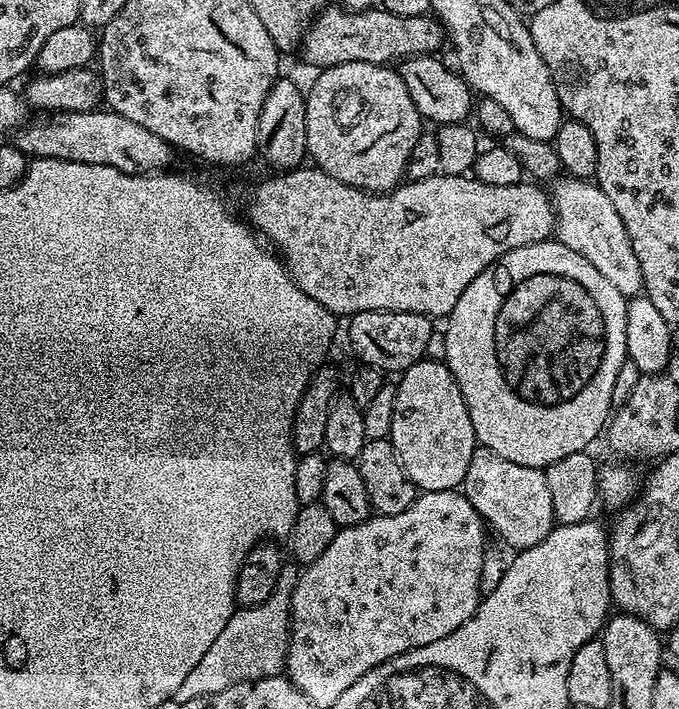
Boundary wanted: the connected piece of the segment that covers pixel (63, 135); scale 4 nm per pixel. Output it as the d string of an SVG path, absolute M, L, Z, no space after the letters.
M93 110L90 112L59 112L53 116L38 118L42 120L34 121L35 119L33 119L31 122L25 123L23 128L15 129L15 146L18 150L22 150L24 155L29 158L35 158L37 160L65 160L66 162L82 162L83 164L89 164L90 166L106 166L109 164L110 166L114 166L114 170L122 170L131 176L151 174L161 170L168 170L173 167L172 155L174 155L174 149L172 145L167 144L165 140L158 138L158 134L153 134L151 130L146 130L146 126L138 126L138 122L130 122L130 118L122 118L122 114L118 114L117 112L113 112L111 110L103 110L104 112L100 111L101 110Z

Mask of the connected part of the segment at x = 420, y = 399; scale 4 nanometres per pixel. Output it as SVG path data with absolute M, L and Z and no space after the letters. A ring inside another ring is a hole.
M425 358L399 373L390 439L402 470L406 470L406 474L416 483L420 492L456 490L463 485L466 470L470 467L470 458L478 451L478 445L474 434L474 422L470 422L470 410L447 364Z

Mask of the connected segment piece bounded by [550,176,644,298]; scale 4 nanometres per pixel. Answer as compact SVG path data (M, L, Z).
M564 176L552 186L550 195L556 212L555 239L570 246L574 254L582 254L582 258L596 267L625 298L641 295L644 291L642 266L638 266L638 258L634 258L634 248L630 246L630 236L626 234L626 226L622 226L622 218L618 218L618 210L614 210L610 198L606 198L599 184Z

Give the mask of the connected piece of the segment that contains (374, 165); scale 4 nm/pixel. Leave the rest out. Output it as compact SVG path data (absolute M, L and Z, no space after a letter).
M342 62L319 73L307 89L306 146L315 167L364 192L391 192L405 179L410 150L422 134L422 117L395 67Z

